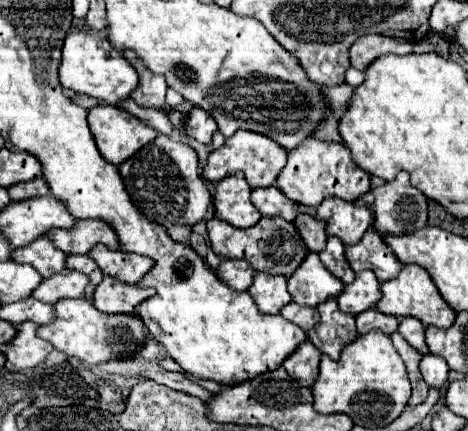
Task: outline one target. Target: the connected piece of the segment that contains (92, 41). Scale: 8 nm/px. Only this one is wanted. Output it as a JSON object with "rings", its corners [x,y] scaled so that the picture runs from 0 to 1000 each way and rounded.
{"rings":[[[150,74],[132,107],[132,148],[128,148],[128,195],[171,218],[201,223],[226,241],[256,241],[274,232],[278,213],[295,200],[295,172],[286,153],[252,125],[231,88],[214,74]]]}

